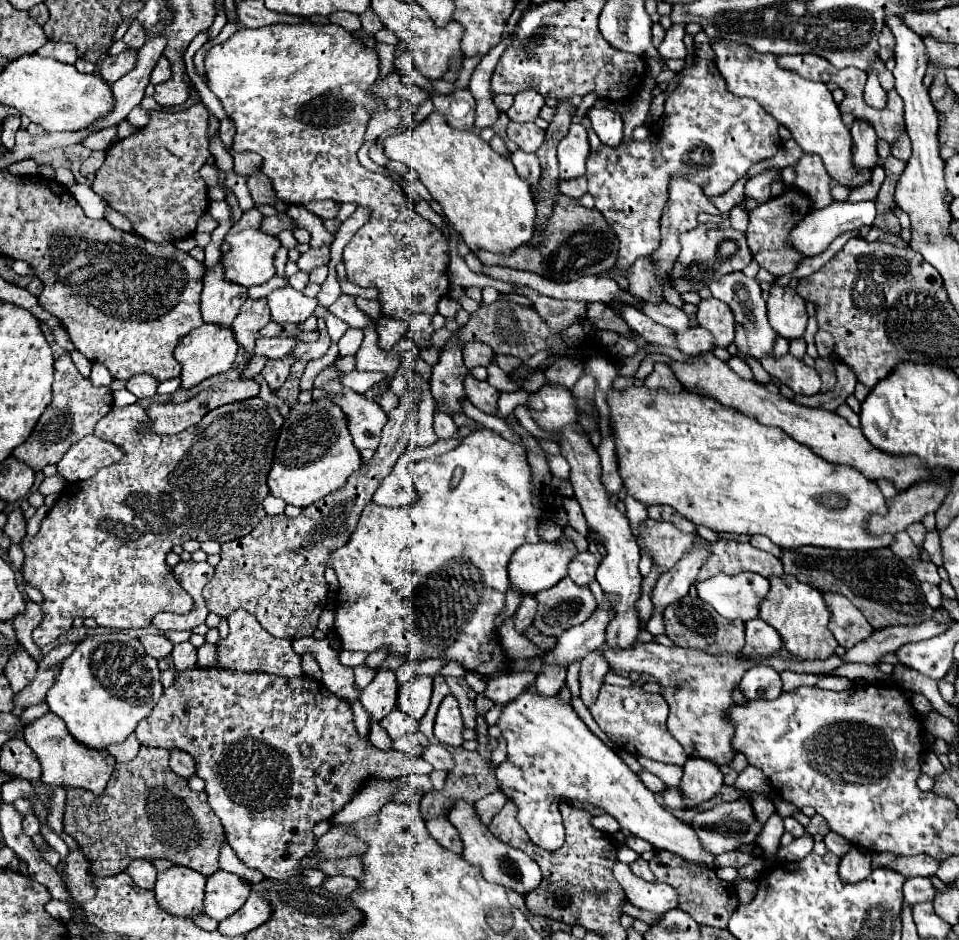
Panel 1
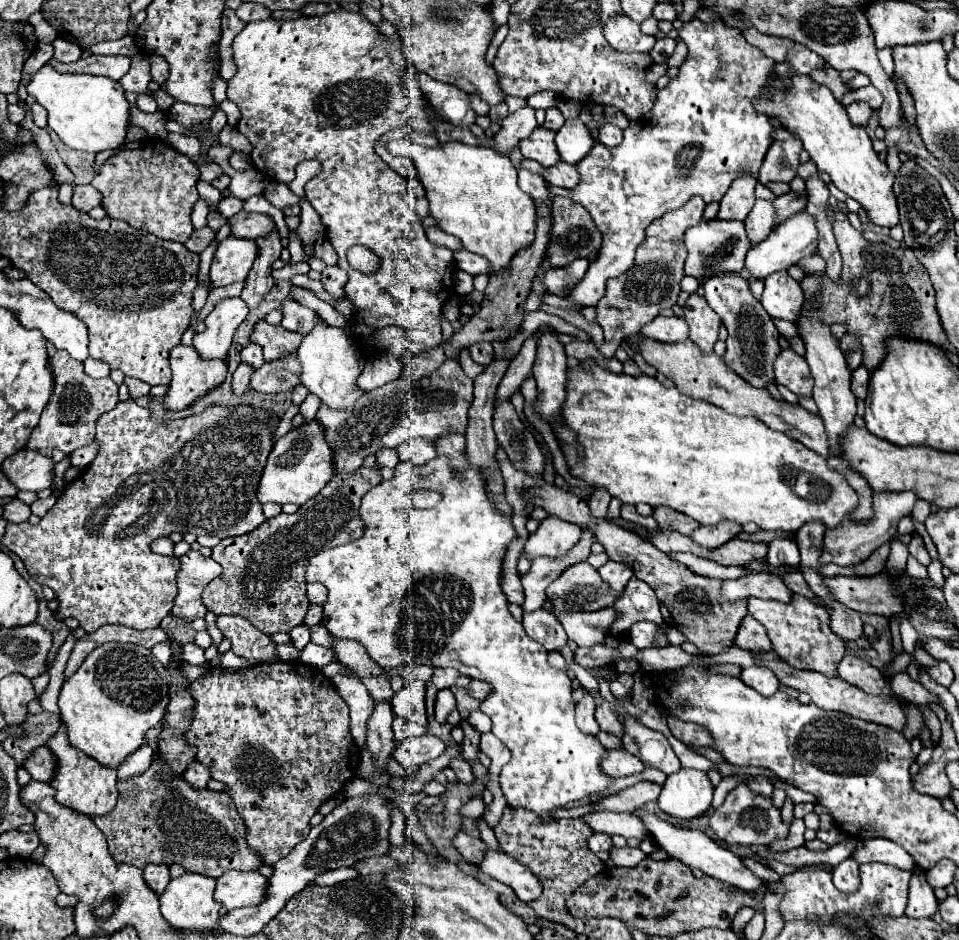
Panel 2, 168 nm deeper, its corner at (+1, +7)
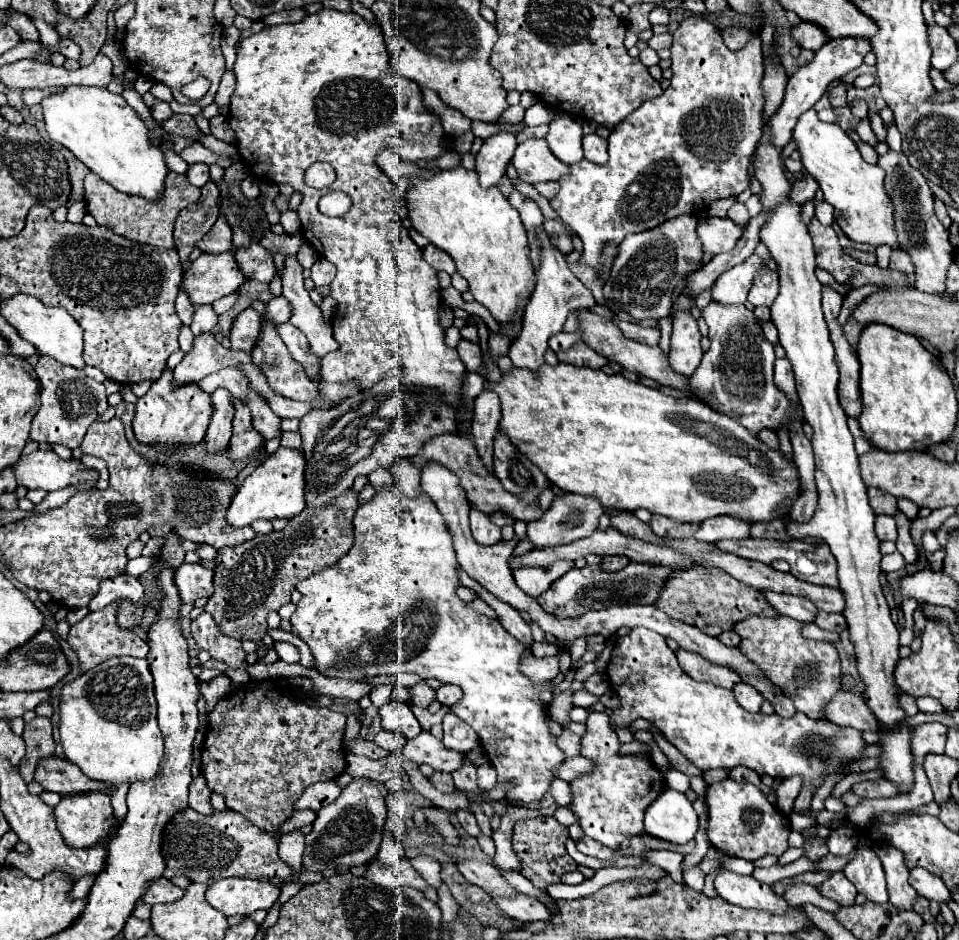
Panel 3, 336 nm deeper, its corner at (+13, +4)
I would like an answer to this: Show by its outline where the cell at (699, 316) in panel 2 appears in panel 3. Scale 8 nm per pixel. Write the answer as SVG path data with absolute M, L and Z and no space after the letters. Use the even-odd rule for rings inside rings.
M676 311L672 323L672 343L670 343L670 365L676 373L692 375L700 365L702 347L700 347L700 331L696 319L690 311Z

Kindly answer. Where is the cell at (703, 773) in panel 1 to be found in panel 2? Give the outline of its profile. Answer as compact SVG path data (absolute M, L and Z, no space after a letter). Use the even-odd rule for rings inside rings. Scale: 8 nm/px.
M682 768L666 778L658 796L658 808L668 816L692 820L710 810L712 792L714 788L706 772Z

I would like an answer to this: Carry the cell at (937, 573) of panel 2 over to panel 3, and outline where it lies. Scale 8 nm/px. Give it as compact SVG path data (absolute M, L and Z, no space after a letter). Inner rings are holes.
M926 530L923 533L922 545L923 545L923 549L926 552L931 552L931 553L939 550L941 547L941 545L940 545L939 541L937 540L935 534L930 530Z

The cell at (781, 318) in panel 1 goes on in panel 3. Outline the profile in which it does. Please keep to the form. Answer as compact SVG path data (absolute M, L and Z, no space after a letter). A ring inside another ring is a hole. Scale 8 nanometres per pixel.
M764 269L762 273L756 275L756 279L752 283L752 289L748 293L748 301L754 307L760 307L760 305L772 307L776 297L778 297L778 289L780 289L778 275L772 269Z

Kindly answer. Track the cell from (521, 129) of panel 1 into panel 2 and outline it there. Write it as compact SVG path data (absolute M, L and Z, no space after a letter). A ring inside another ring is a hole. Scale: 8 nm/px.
M538 126L530 138L520 142L520 152L524 154L524 158L536 160L546 168L560 162L560 156L556 152L556 144L554 144L554 132L546 130L542 126Z

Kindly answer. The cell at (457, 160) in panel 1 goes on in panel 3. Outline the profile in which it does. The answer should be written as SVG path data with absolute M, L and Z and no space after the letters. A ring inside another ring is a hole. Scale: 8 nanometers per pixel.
M456 165L452 169L438 169L430 177L410 175L410 181L412 189L408 189L406 193L406 205L412 227L420 235L430 239L430 243L452 255L458 273L470 283L474 299L488 307L488 311L498 323L506 323L508 319L512 319L516 307L522 307L518 299L528 299L528 295L534 291L530 289L534 287L534 273L528 259L528 237L524 235L518 211L508 203L508 199L500 193L498 187L482 187L478 181L478 171L464 169L462 165Z

